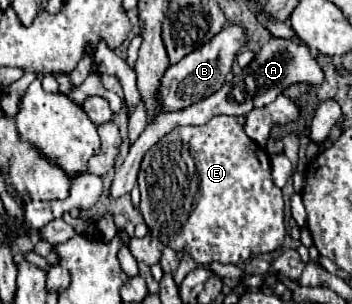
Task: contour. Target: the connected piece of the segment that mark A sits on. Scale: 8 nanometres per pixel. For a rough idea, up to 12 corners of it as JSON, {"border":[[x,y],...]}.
{"border":[[271,39],[217,93],[161,111],[115,171],[109,197],[137,185],[143,155],[177,125],[247,115],[293,83],[319,85],[307,45]]}

